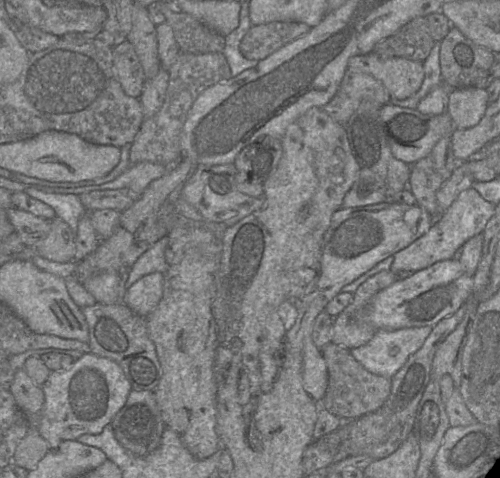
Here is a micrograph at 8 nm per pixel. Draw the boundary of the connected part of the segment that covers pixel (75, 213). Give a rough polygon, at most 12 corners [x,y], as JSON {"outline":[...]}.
{"outline":[[31,186],[23,192],[52,207],[76,236],[88,213],[79,195],[49,193]]}

